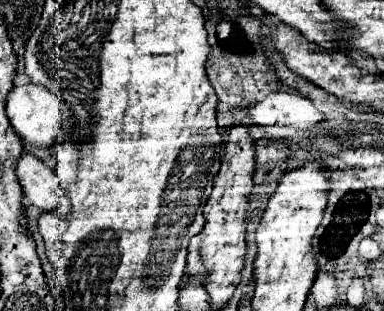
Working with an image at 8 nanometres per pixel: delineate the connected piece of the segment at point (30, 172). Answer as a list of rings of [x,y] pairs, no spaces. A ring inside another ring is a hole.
[[[22,153],[16,163],[16,175],[28,203],[42,211],[50,211],[58,205],[58,179],[34,153]]]

